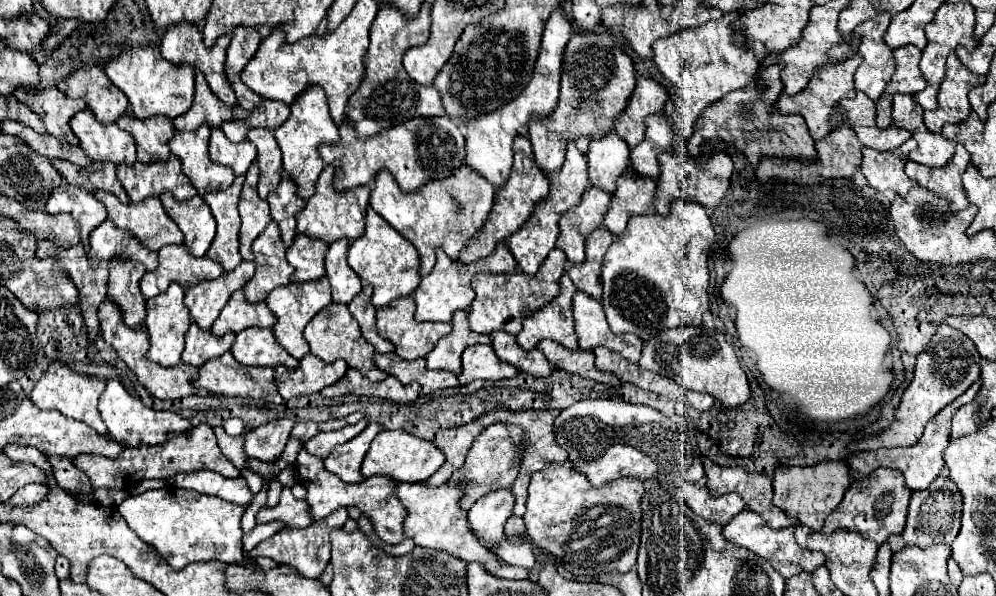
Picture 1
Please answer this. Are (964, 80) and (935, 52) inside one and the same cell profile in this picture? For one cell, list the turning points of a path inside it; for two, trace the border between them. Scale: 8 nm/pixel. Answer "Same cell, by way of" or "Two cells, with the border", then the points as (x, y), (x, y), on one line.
Two cells, with the border (924, 110), (935, 111), (938, 108), (937, 94), (940, 83), (946, 74), (946, 61), (952, 53), (956, 52)

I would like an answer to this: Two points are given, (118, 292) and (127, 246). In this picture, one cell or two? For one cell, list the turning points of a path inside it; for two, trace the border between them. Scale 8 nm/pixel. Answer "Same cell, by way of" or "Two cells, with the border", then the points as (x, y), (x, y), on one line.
Two cells, with the border (109, 262), (112, 262), (114, 259), (117, 258), (124, 258), (125, 260), (130, 260), (134, 263), (141, 263), (146, 268), (147, 272)

